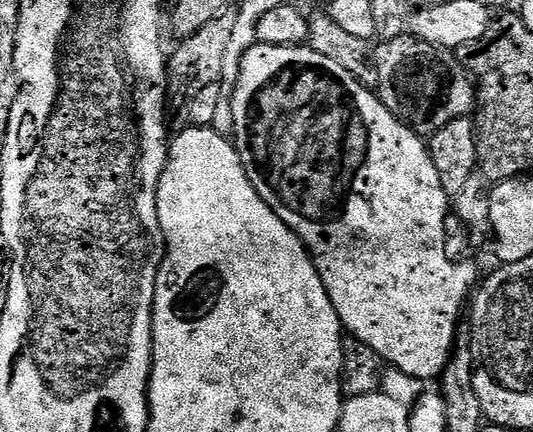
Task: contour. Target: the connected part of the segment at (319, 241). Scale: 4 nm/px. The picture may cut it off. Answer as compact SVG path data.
M252 46L242 56L242 70L236 80L236 87L230 90L230 101L234 112L234 145L240 154L250 184L270 204L270 208L284 223L300 237L312 255L316 270L320 273L322 284L340 317L340 325L351 337L362 344L370 344L374 352L384 359L391 369L406 372L406 376L425 380L439 379L451 361L457 342L457 331L461 325L460 313L465 313L466 303L477 285L476 266L472 262L451 262L448 259L448 246L444 243L444 229L448 222L444 217L450 214L450 195L438 180L438 168L428 153L425 139L406 124L402 124L369 87L362 85L346 68L342 68L330 56L313 50L311 46Z

